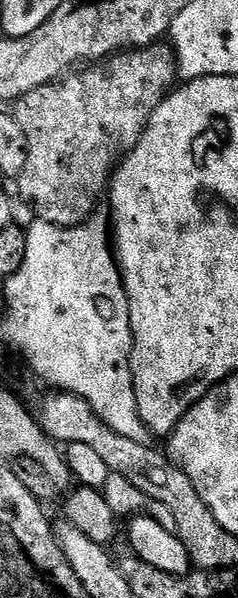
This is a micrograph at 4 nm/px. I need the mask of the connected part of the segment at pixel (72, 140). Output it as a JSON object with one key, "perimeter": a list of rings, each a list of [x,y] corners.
{"perimeter":[[[167,43],[128,49],[115,56],[80,68],[52,85],[37,87],[17,102],[17,116],[31,138],[31,201],[40,218],[68,229],[92,220],[98,197],[108,192],[111,178],[128,153],[134,151],[141,135],[147,130],[151,116],[177,85],[176,50]]]}

